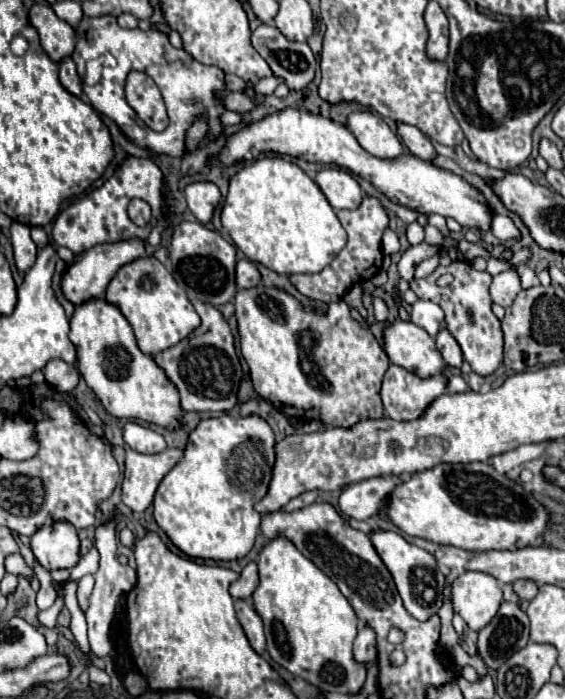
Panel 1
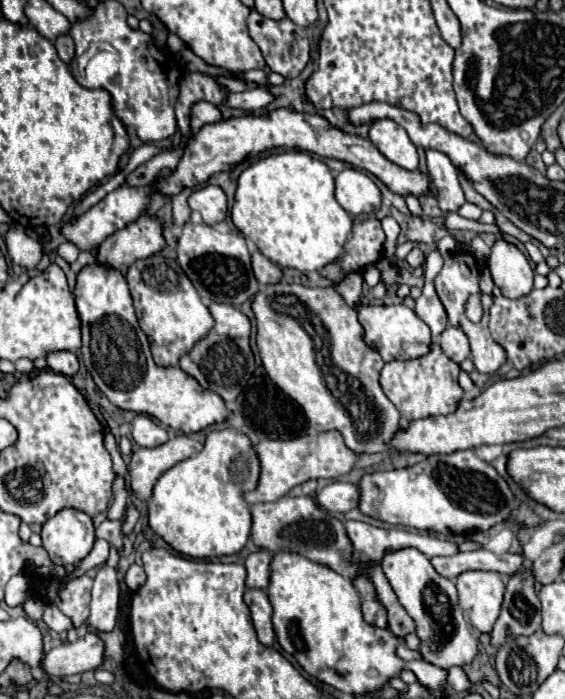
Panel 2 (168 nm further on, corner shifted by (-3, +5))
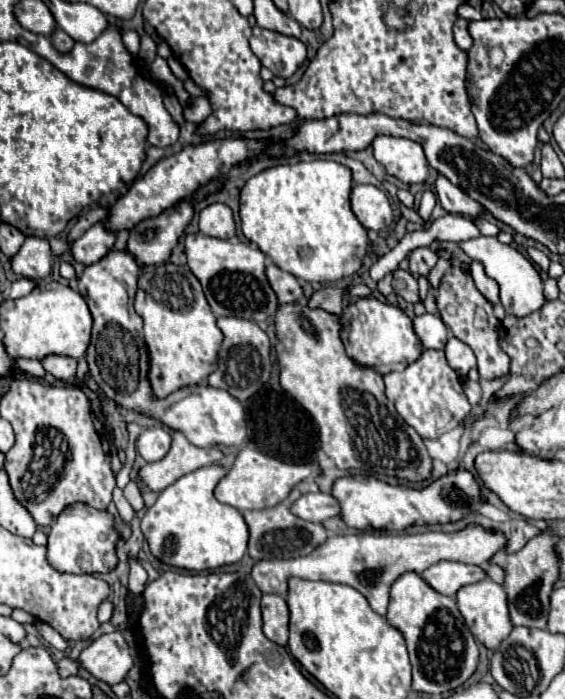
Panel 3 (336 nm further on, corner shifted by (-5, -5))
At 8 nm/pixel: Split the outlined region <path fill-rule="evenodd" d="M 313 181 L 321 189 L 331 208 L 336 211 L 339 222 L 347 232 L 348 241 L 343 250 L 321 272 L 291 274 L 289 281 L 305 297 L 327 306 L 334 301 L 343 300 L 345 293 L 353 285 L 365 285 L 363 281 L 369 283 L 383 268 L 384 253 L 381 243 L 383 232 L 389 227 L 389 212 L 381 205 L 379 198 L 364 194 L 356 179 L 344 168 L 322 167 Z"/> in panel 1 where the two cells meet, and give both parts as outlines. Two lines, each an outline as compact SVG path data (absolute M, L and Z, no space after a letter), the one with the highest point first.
M322 167L313 181L335 211L355 209L361 204L364 191L350 172L344 168Z
M363 195L361 204L355 209L342 209L336 211L337 218L345 232L348 241L343 250L330 261L329 265L315 274L291 274L289 281L296 287L299 293L312 301L321 302L324 306L334 301L343 300L345 293L353 285L365 285L372 277L375 277L383 268L382 236L389 227L389 212L381 205L379 198L373 195Z

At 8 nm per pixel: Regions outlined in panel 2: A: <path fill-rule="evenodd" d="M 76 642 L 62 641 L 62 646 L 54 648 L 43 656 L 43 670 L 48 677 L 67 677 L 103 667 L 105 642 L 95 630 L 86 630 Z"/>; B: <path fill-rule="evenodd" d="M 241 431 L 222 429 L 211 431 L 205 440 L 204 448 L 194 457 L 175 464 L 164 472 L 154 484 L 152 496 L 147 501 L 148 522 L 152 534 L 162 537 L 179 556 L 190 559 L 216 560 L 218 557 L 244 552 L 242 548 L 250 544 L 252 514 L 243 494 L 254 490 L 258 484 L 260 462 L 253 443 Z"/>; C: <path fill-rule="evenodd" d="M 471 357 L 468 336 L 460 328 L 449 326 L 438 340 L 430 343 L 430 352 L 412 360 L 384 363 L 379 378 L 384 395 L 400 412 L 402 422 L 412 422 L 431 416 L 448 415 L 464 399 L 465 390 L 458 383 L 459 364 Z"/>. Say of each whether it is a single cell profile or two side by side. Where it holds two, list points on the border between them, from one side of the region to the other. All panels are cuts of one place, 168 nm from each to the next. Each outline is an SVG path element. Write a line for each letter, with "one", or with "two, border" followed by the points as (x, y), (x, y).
A: one
B: one
C: two, border (438, 340), (440, 349), (458, 364)

